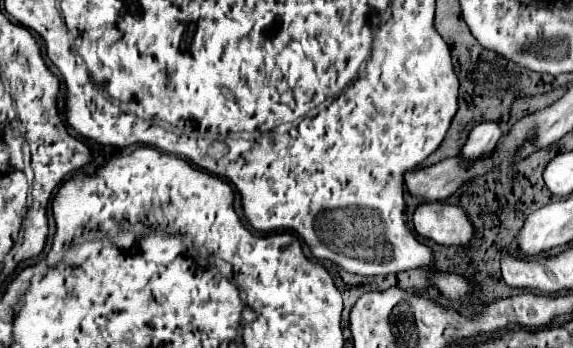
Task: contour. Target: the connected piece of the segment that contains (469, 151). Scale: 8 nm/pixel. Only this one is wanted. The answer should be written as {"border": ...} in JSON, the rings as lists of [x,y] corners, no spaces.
{"border":[[[483,121],[477,127],[473,127],[473,131],[467,137],[467,143],[461,151],[461,155],[465,159],[477,159],[477,157],[485,157],[493,151],[493,147],[497,145],[497,141],[501,139],[501,127],[495,121]]]}

